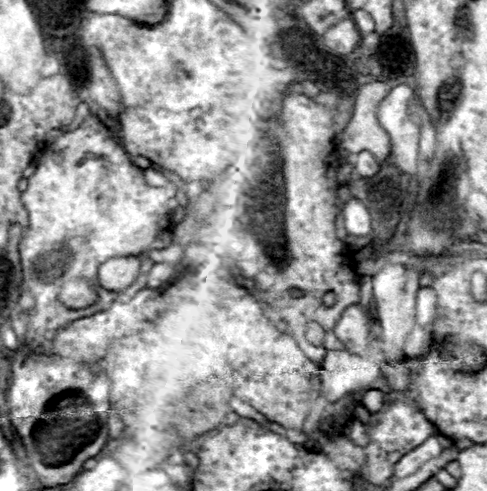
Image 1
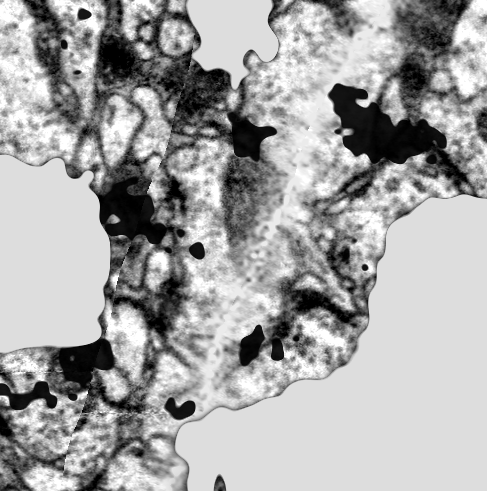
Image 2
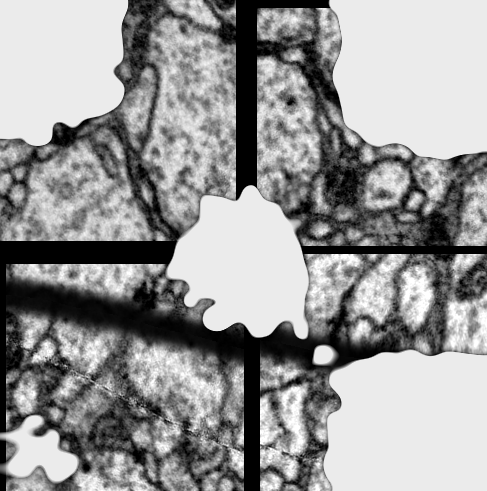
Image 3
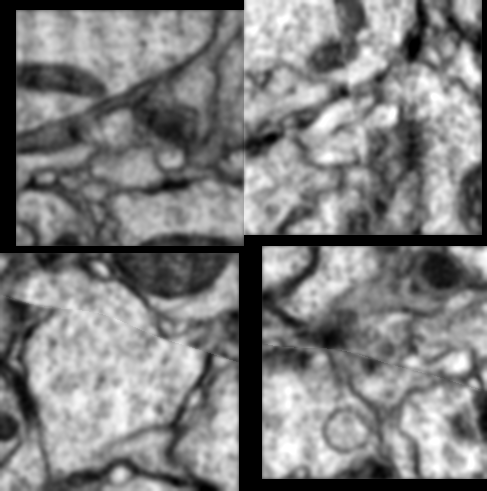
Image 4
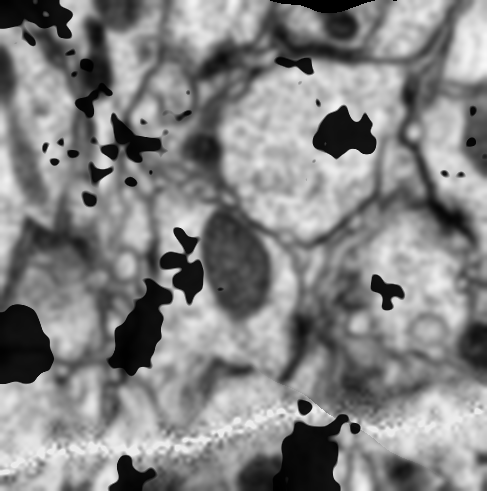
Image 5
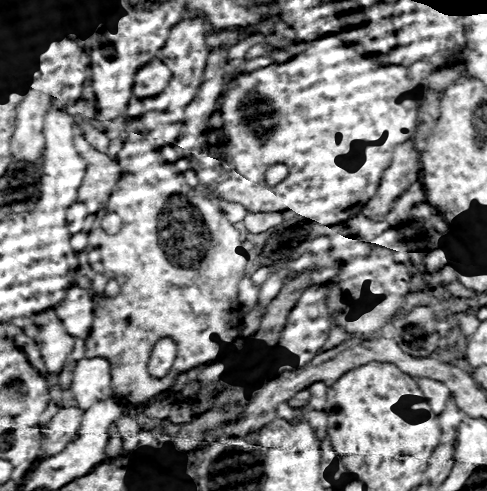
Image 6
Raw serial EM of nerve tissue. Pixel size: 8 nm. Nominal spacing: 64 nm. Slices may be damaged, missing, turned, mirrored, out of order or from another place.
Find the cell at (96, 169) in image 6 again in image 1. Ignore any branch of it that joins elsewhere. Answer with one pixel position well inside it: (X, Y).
(366, 133)

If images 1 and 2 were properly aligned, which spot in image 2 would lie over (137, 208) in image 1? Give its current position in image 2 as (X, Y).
(362, 232)

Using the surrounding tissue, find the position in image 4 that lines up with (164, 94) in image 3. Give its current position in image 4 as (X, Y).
(115, 429)

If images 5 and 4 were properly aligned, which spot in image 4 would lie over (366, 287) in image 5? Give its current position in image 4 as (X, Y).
(285, 378)

